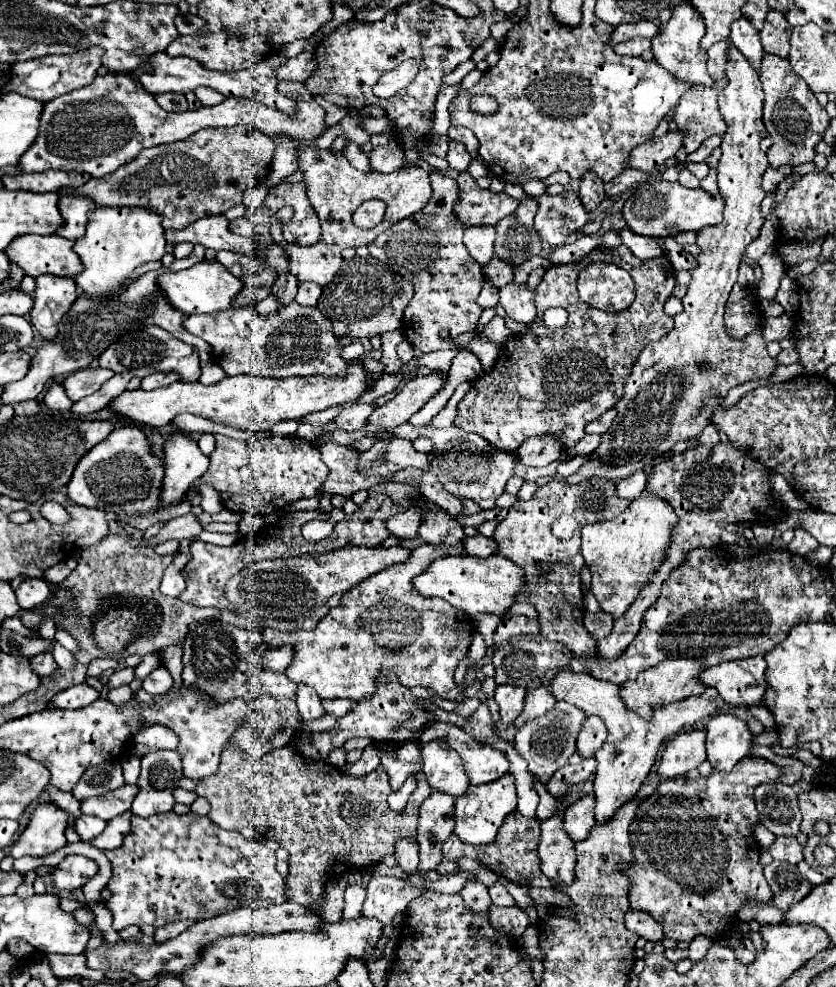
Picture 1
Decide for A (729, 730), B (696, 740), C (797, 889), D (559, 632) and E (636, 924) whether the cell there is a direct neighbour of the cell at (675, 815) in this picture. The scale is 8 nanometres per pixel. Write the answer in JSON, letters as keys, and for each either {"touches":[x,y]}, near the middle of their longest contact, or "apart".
{"A":{"touches":[732,768]},"B":{"touches":[673,777]},"C":{"touches":[768,885]},"D":"apart","E":{"touches":[652,917]}}

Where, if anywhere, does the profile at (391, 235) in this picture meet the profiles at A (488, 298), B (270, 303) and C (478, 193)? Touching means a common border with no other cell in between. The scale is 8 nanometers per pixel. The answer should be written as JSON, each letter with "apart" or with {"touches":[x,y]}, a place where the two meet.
{"A":{"touches":[478,296]},"B":"apart","C":{"touches":[456,200]}}

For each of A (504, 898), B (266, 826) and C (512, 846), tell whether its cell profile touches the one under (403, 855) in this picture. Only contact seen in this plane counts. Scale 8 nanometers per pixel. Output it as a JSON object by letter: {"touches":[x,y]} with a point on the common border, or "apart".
{"A":"apart","B":{"touches":[393,844]},"C":"apart"}

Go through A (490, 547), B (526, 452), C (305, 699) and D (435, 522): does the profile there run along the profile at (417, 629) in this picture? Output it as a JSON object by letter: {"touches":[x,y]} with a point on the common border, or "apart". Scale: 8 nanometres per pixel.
{"A":{"touches":[465,547]},"B":"apart","C":{"touches":[311,687]},"D":{"touches":[444,543]}}

